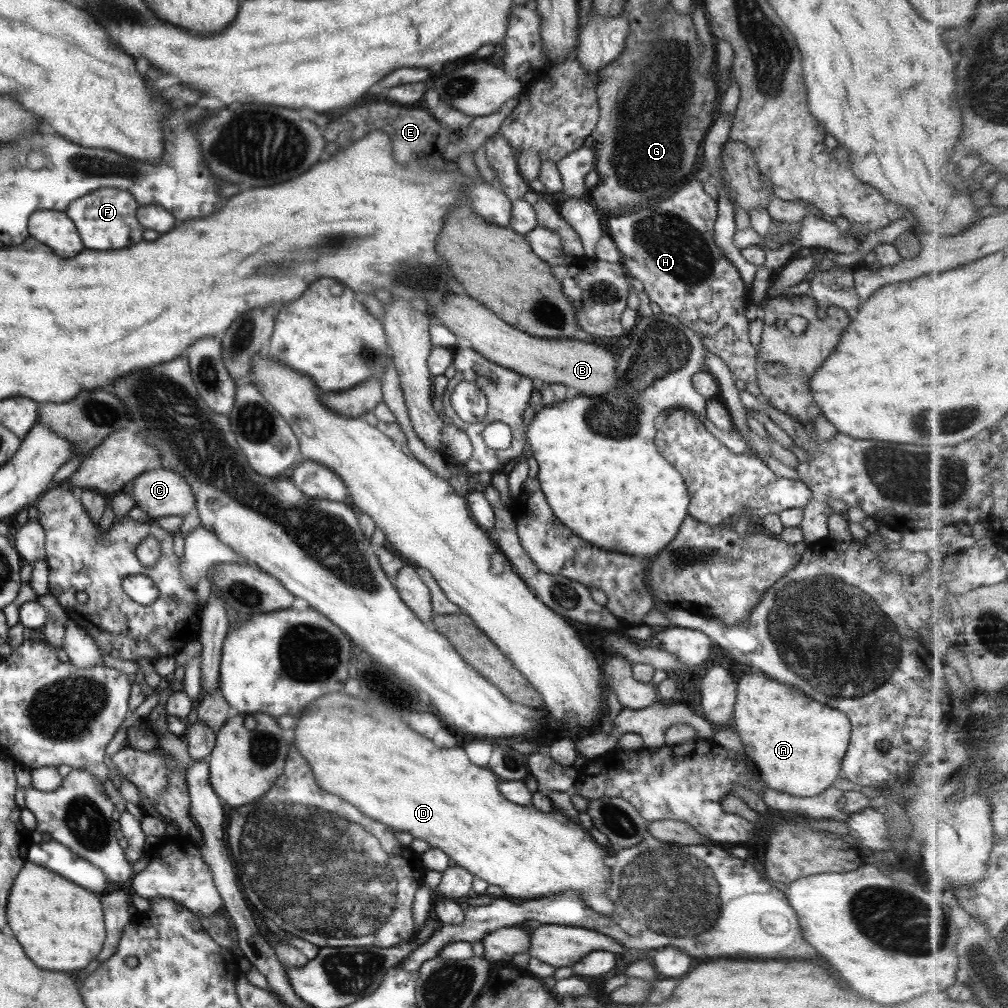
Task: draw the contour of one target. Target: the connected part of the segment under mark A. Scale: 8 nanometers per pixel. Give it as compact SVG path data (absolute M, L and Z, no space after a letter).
M760 671L735 676L736 696L731 718L731 727L741 738L747 758L759 772L759 778L773 790L796 797L821 794L831 787L840 774L840 764L850 737L850 722L842 712L831 710L811 698L805 702L805 694L793 686L777 684Z

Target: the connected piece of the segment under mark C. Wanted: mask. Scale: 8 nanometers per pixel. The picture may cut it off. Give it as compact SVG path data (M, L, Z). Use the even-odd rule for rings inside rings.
M151 467L135 477L126 487L134 506L149 515L151 521L165 516L183 517L194 510L194 496L184 478L164 467Z

